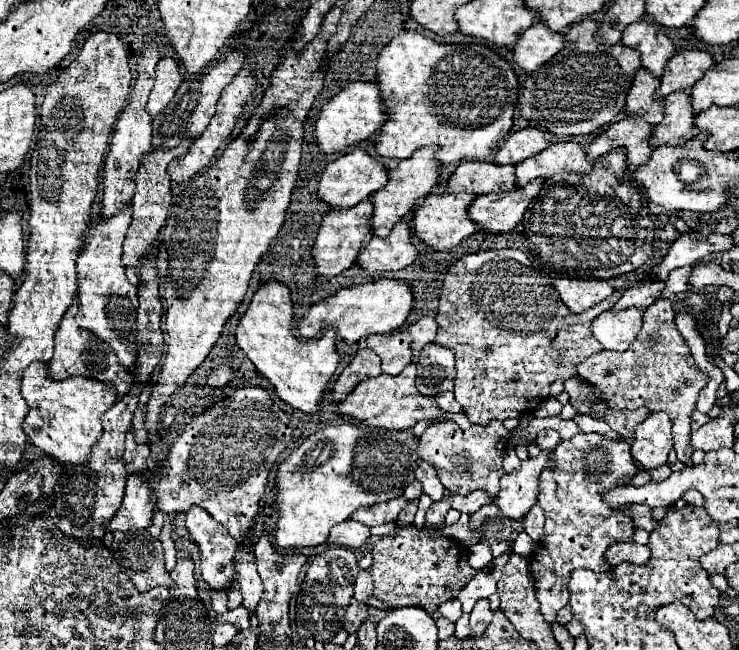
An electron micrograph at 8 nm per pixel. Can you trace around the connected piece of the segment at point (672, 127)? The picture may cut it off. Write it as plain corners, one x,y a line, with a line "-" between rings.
673,92
663,100
663,122
653,128
651,148
685,144
695,134
699,134
693,120
695,112
691,108
689,94

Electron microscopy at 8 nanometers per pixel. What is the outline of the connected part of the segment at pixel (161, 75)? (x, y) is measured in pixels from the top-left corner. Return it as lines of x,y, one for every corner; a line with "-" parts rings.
171,56
161,58
157,64
155,86
151,90
149,104
147,104
147,112
151,112
151,116
155,116
159,110
163,110
167,106
167,102
173,98
175,90
179,88
181,80
183,80
183,76
179,72
179,64

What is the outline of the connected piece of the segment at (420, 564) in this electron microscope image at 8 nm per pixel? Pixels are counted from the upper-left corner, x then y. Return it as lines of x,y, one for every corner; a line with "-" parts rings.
413,524
411,526
401,526
393,534
379,538
373,544
371,556
373,556
373,566
369,568
369,572
371,572
373,588
375,588
373,596
377,600
381,600
387,606
387,610
407,608
407,606
421,606
423,610
427,610
429,616
439,616
437,608
443,602
455,600
459,596
459,592
469,584
469,580
477,574
477,570
473,570
469,566
467,550
457,540
429,534
425,528
415,528

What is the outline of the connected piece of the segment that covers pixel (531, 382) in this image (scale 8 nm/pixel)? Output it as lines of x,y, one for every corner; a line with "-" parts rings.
485,250
467,254
457,260
449,272
445,274
437,310
437,344
455,350
455,400
463,406
471,424
487,426
491,420
507,420
519,418
523,412
533,412
535,406
549,398
549,386
555,380
567,380
575,376
575,368
591,354
601,352
601,344
591,334
591,322
623,296
629,288
621,288
613,292
607,300
589,308
587,312
575,314
569,312
567,306
559,300
559,292
553,290
555,272
539,266
535,258
521,250

